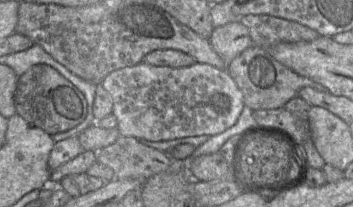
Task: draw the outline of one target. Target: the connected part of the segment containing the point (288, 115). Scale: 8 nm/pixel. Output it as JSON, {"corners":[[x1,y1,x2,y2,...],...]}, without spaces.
{"corners":[[296,96,280,108,254,111,254,118,258,126,277,127,289,132,304,148,309,166,322,169,326,162,313,143,309,124,310,107,307,101]]}

